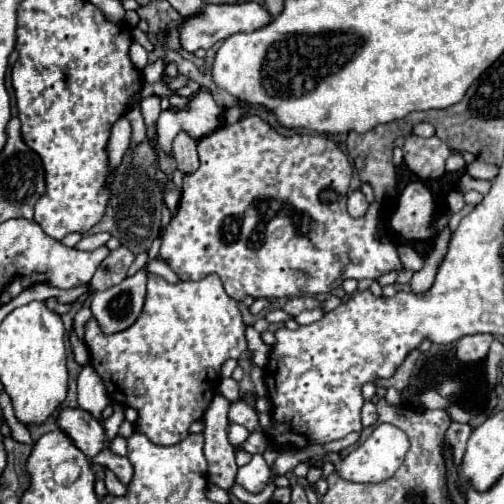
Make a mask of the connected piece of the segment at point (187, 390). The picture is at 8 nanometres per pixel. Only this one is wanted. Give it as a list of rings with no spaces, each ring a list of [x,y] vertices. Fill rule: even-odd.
[[[147,273],[145,305],[137,321],[117,333],[103,333],[91,317],[85,323],[85,345],[91,355],[91,367],[103,379],[105,391],[113,403],[133,407],[137,411],[135,431],[143,433],[155,445],[175,445],[189,435],[193,421],[199,421],[219,391],[219,369],[227,359],[239,359],[247,351],[245,323],[237,301],[231,299],[217,275],[207,275],[201,281],[167,283],[163,277]]]

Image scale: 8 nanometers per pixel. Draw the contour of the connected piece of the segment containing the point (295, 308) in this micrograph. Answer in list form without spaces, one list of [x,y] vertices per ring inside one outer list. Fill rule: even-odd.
[[[303,295],[303,297],[293,297],[293,299],[289,299],[289,301],[283,305],[283,311],[289,313],[291,317],[297,317],[301,311],[313,309],[313,307],[317,307],[317,305],[321,305],[321,301],[309,297],[309,295]]]

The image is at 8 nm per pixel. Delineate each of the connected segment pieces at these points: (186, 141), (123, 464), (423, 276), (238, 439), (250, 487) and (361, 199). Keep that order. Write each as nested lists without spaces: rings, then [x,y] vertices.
[[[177,135],[173,141],[173,155],[177,161],[177,169],[183,175],[195,173],[199,167],[199,155],[197,155],[197,141],[193,141],[189,135]]]
[[[103,449],[101,453],[97,453],[93,457],[93,463],[105,465],[107,469],[111,469],[119,479],[123,479],[123,485],[127,485],[133,479],[133,467],[129,463],[127,457],[119,457],[115,453],[111,453],[109,449]]]
[[[445,227],[441,233],[439,233],[439,239],[431,251],[431,255],[425,259],[425,265],[413,273],[413,279],[411,279],[411,289],[415,293],[425,293],[427,289],[431,289],[433,281],[435,281],[435,275],[437,275],[437,267],[439,263],[443,261],[445,253],[447,253],[447,245],[449,245],[449,239],[451,239],[451,231],[449,227]]]
[[[232,424],[228,429],[228,440],[233,445],[242,444],[249,436],[250,432],[239,424]]]
[[[253,455],[251,463],[239,469],[237,483],[249,493],[261,493],[269,483],[269,477],[271,477],[271,469],[265,463],[263,455]]]
[[[357,189],[357,191],[353,191],[353,193],[349,195],[347,207],[349,207],[349,215],[351,215],[351,217],[361,217],[361,215],[365,215],[369,203],[365,201],[365,195],[361,193],[361,189]]]

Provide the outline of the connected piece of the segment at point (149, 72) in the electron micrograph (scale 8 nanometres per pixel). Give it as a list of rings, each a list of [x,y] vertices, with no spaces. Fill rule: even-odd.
[[[157,59],[155,63],[151,63],[151,65],[147,65],[147,67],[143,69],[143,79],[145,79],[147,83],[157,83],[157,81],[161,79],[163,69],[165,69],[165,61],[163,61],[163,59]]]

